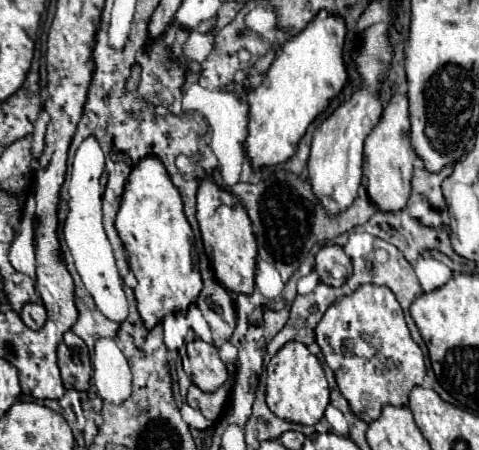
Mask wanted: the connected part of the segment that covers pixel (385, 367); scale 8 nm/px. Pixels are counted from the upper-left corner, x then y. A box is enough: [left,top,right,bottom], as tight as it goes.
[314,284,424,424]

